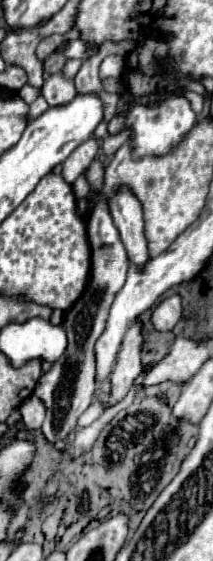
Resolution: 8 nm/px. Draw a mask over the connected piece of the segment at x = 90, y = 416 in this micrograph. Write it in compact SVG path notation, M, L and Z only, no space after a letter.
M95 400L79 417L77 427L85 427L92 424L101 415L103 409L104 403L101 400Z

